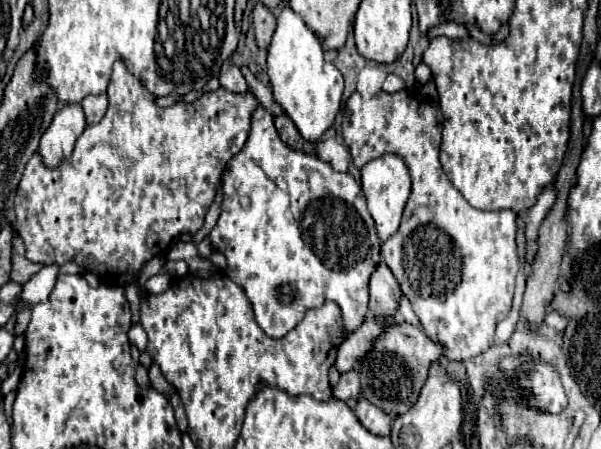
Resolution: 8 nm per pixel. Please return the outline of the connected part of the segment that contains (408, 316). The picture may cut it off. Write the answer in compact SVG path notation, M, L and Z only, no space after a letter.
M402 296L398 312L400 312L400 318L402 318L404 322L408 322L408 324L412 324L412 326L420 326L420 318L414 314L414 310L412 310L412 306L410 306L410 302L408 302L406 296Z

